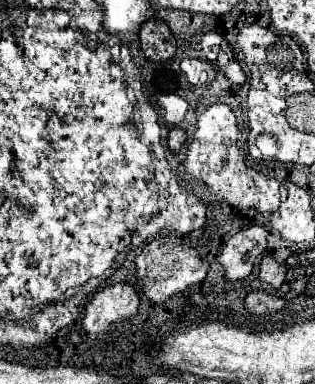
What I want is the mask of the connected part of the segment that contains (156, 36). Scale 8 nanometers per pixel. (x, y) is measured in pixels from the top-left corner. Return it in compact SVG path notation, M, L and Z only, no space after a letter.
M160 19L146 21L140 27L140 47L150 61L168 61L174 57L174 35L170 33L168 25Z

